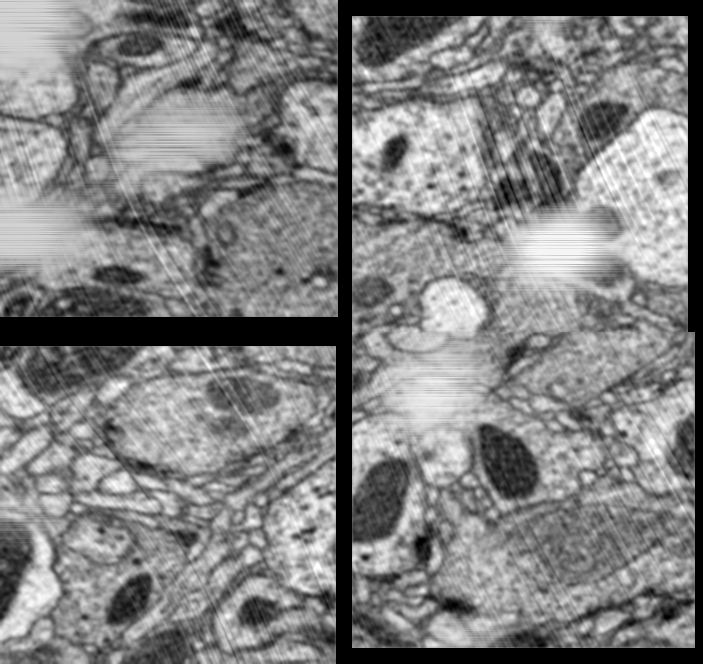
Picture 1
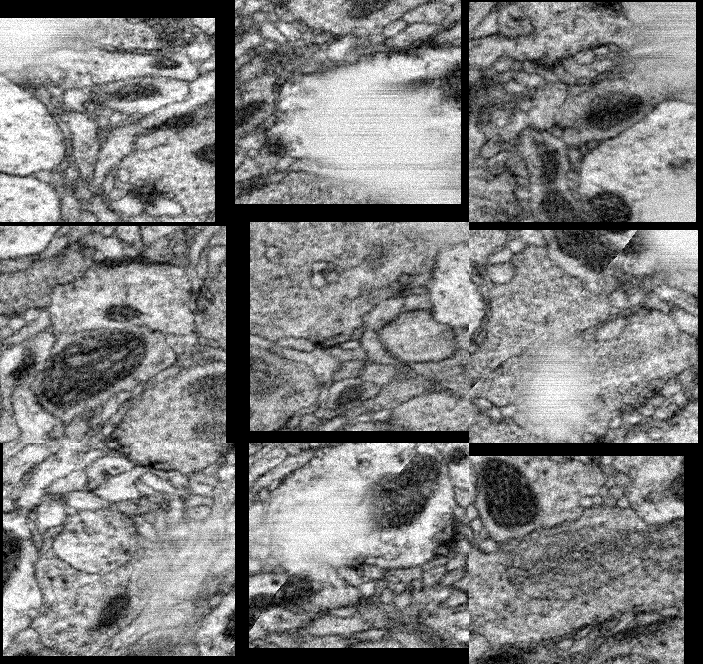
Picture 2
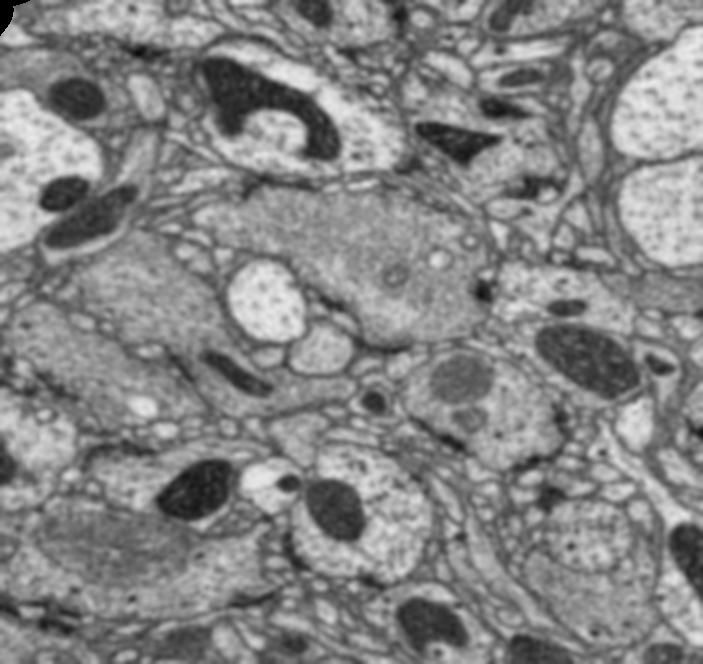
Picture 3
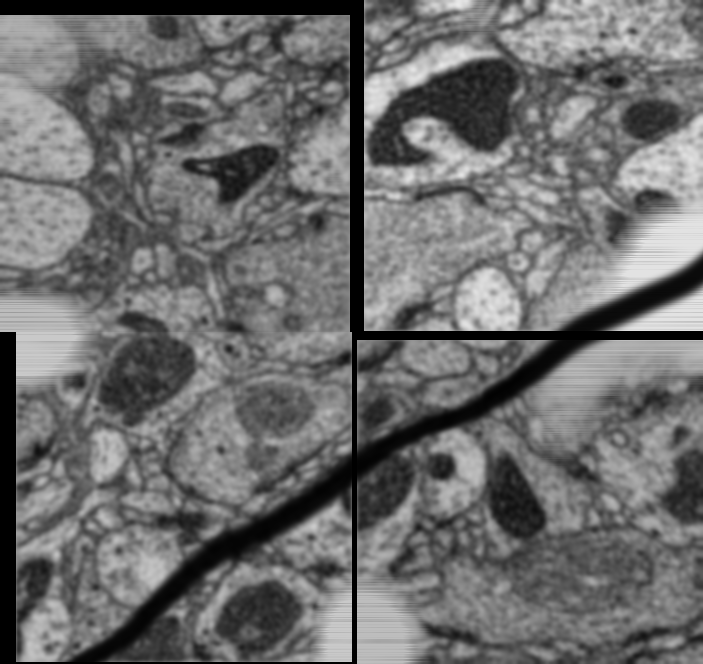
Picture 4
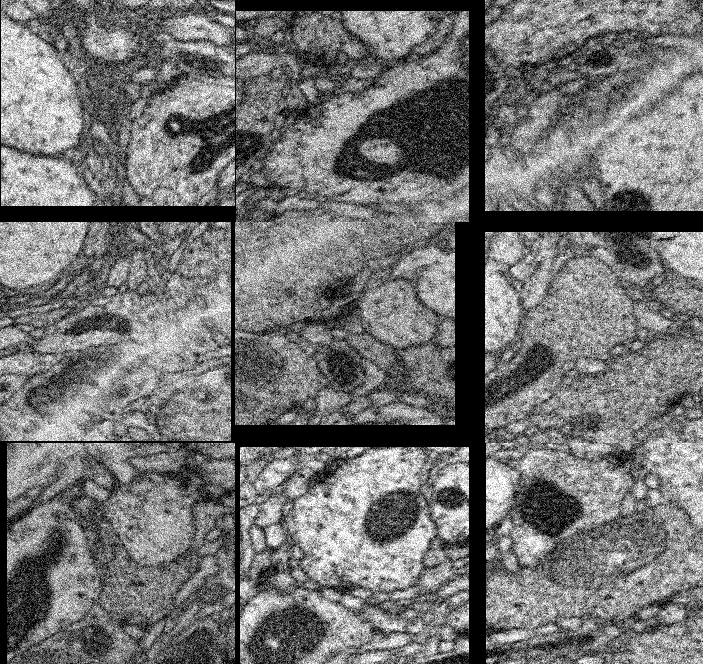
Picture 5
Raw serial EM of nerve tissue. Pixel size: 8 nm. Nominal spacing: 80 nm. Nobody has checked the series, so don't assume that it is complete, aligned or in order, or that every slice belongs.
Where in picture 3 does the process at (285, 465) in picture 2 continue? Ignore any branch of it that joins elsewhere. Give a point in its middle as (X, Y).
(446, 496)

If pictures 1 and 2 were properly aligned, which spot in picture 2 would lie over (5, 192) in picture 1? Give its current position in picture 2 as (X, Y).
(15, 232)

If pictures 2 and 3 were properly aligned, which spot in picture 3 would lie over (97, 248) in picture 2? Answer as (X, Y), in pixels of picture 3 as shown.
(592, 251)

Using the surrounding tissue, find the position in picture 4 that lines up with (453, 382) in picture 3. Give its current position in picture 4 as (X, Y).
(282, 407)

